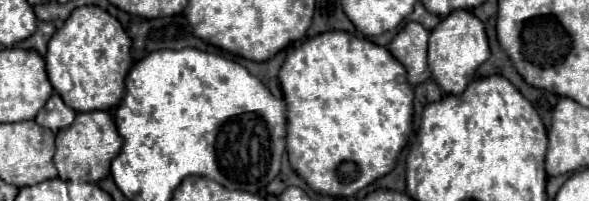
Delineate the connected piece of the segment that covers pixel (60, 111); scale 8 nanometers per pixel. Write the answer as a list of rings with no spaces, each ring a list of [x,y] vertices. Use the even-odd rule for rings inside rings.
[[[55,93],[51,95],[51,99],[45,103],[45,107],[39,111],[39,115],[35,117],[35,121],[41,125],[41,127],[47,127],[51,129],[53,133],[57,133],[59,129],[65,129],[73,123],[75,119],[75,111],[71,107],[67,107],[63,103],[63,99]]]

